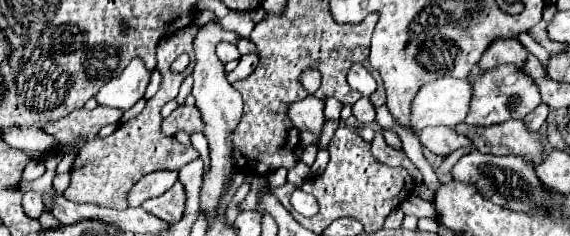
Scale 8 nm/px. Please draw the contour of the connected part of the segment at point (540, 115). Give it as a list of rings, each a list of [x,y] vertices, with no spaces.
[[[539,104],[533,112],[529,112],[529,114],[525,116],[525,124],[527,124],[527,128],[531,128],[531,132],[537,132],[537,130],[545,124],[547,114],[549,114],[549,108],[547,108],[545,104]]]

